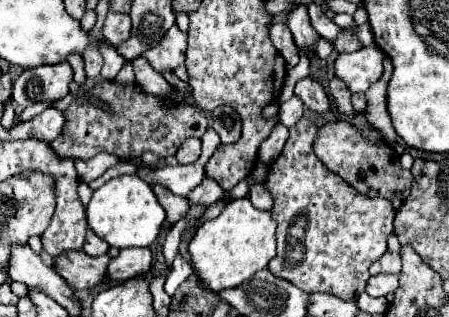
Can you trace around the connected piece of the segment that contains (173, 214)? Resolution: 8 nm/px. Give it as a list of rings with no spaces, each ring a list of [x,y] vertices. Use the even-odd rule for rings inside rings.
[[[152,187],[152,191],[154,191],[156,199],[160,201],[160,205],[164,207],[164,211],[166,211],[166,221],[168,221],[170,225],[174,225],[176,221],[180,221],[182,217],[188,215],[190,205],[188,205],[188,201],[186,201],[184,197],[172,195],[170,191],[164,191],[164,187]]]

